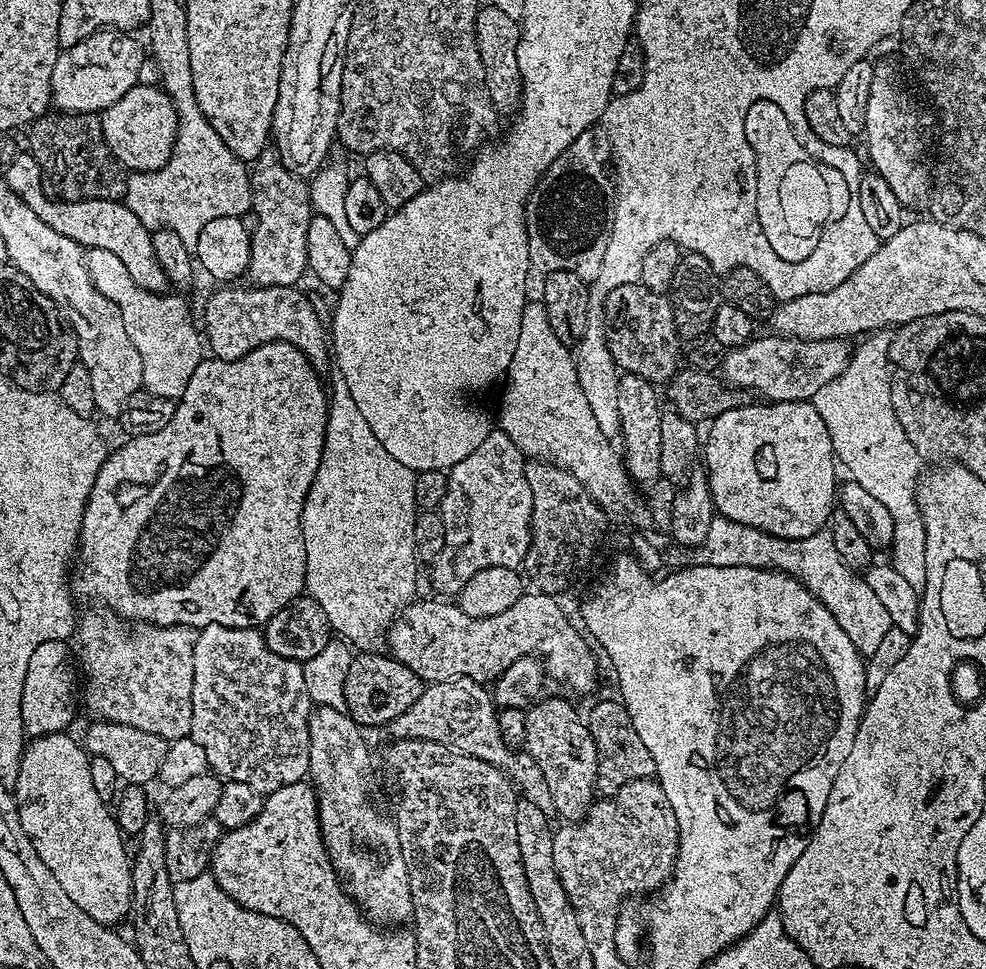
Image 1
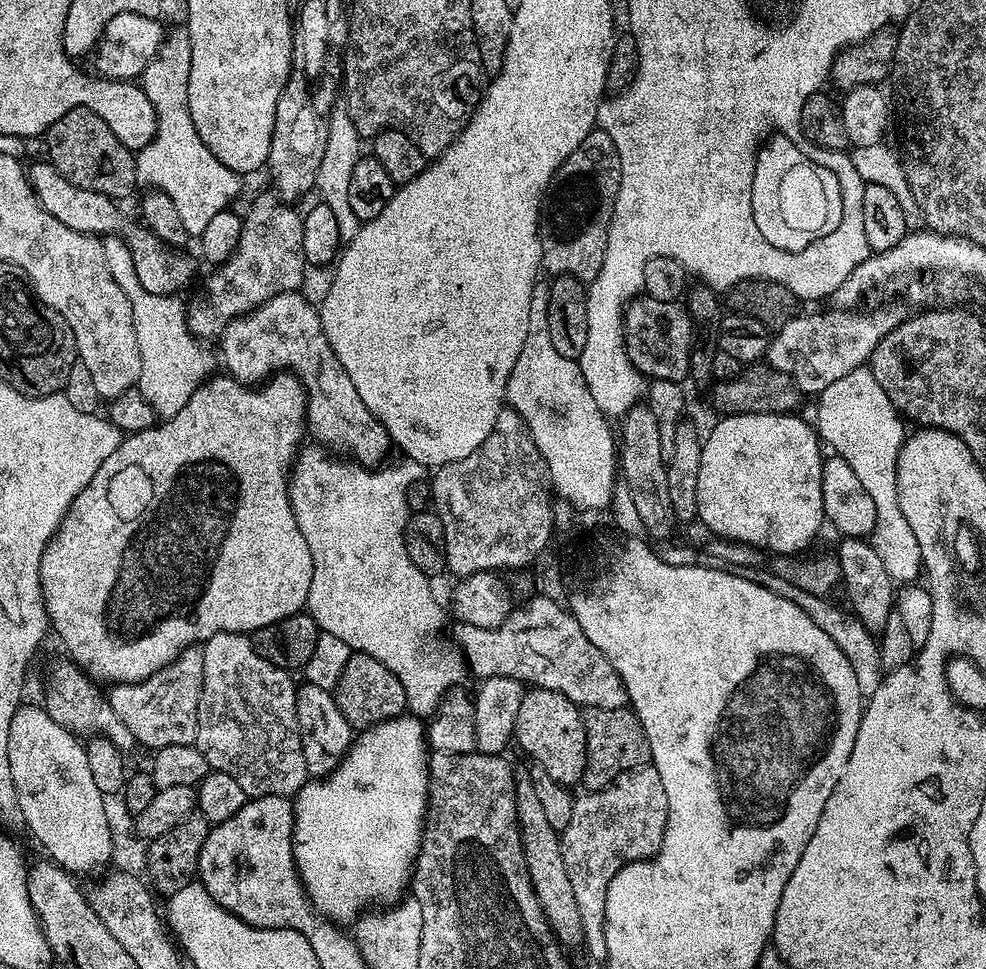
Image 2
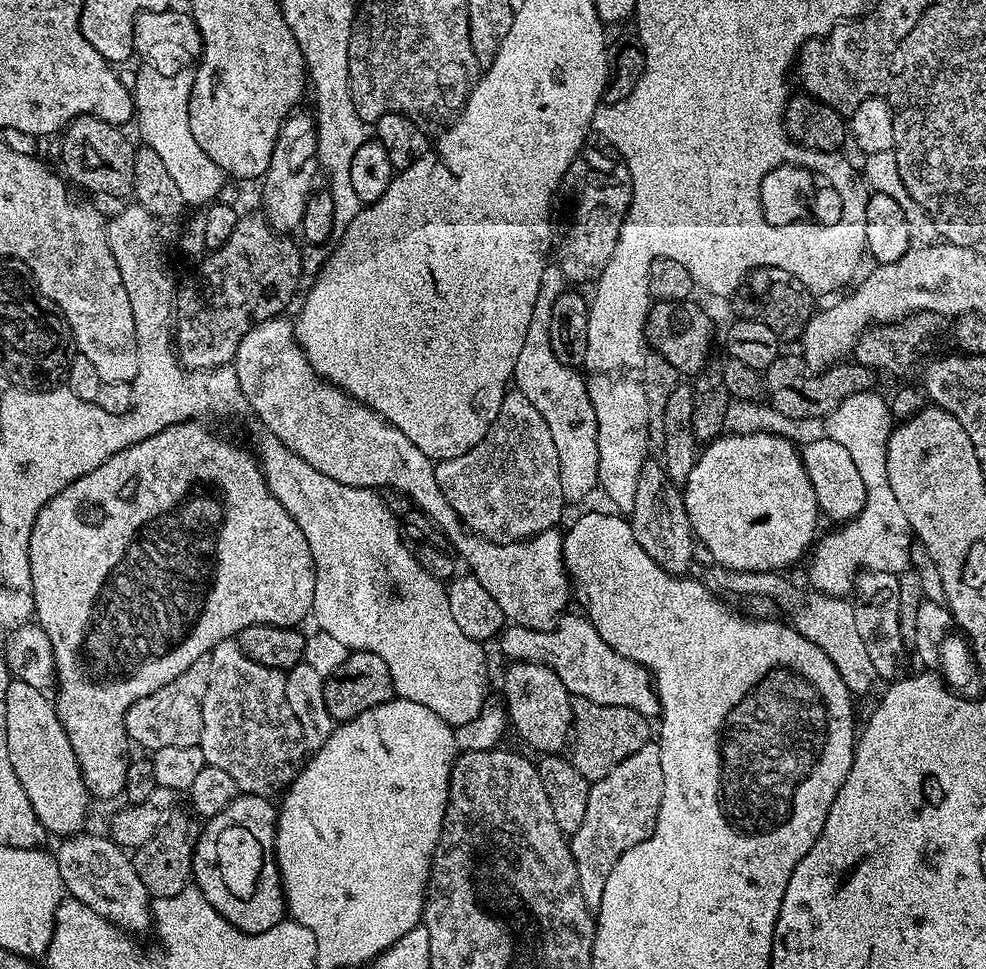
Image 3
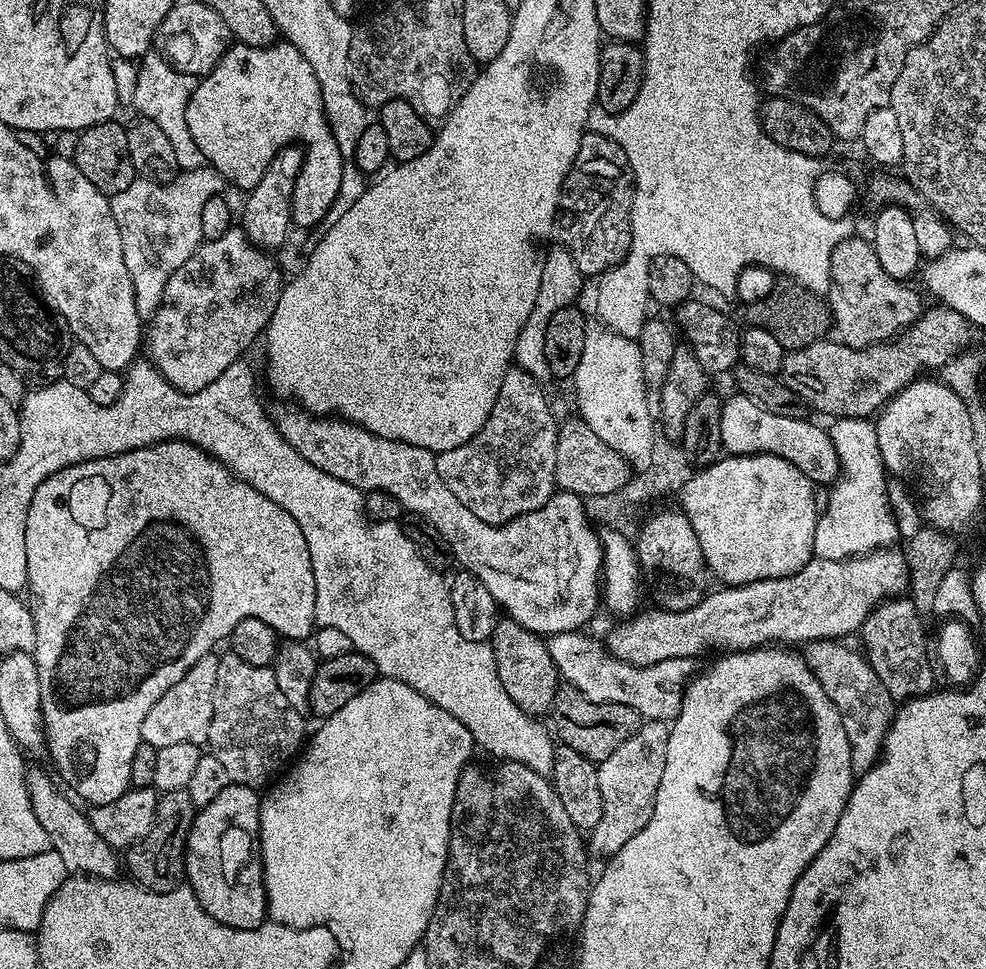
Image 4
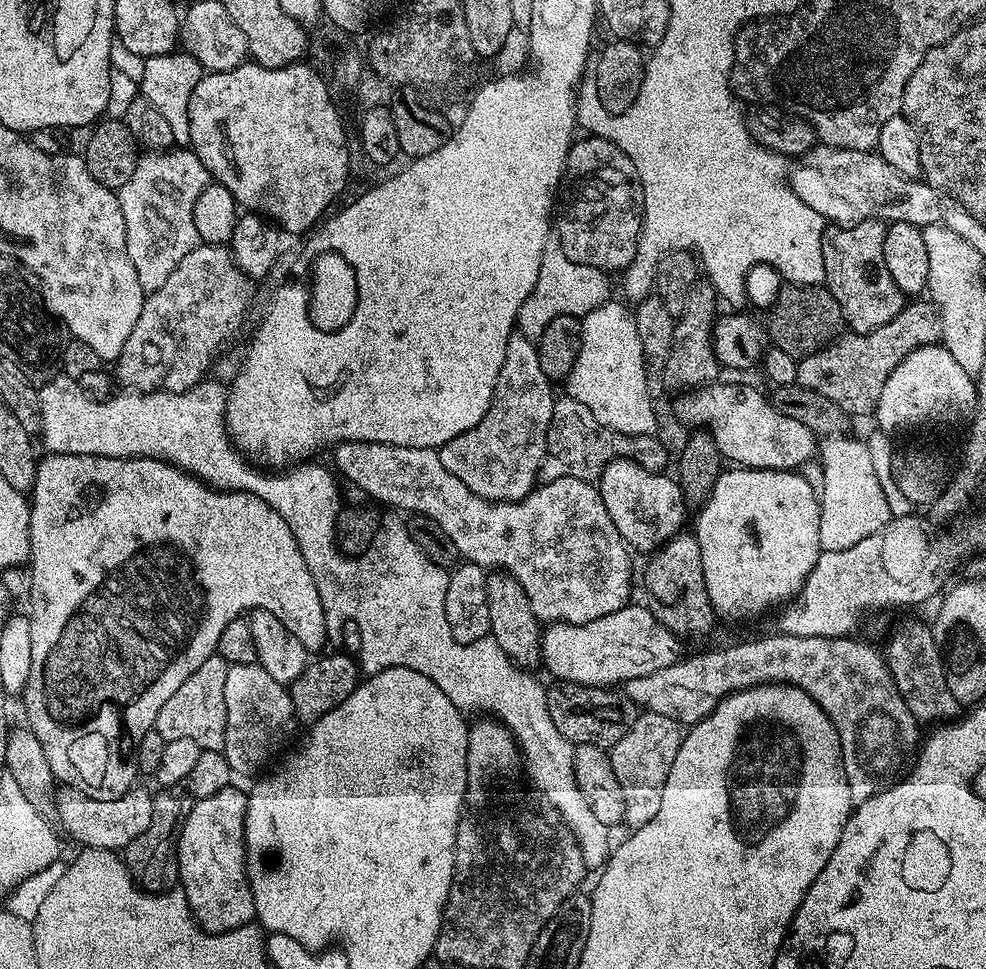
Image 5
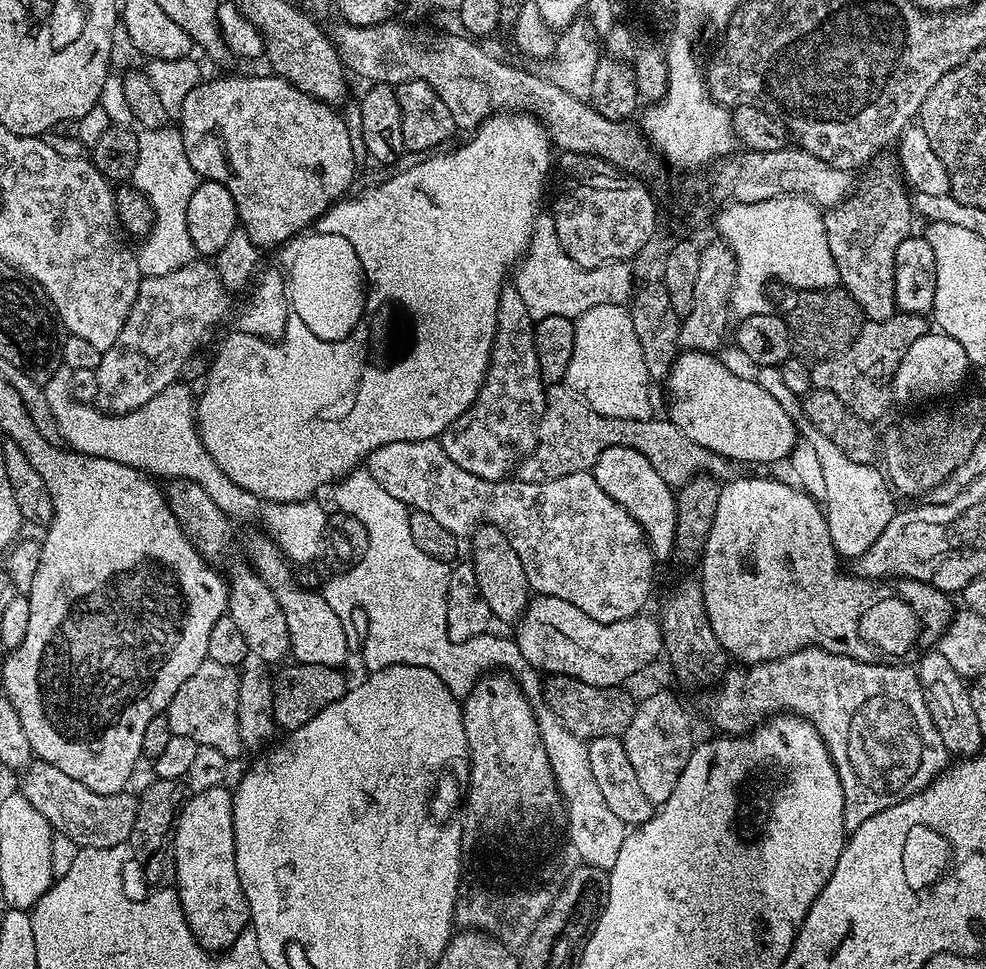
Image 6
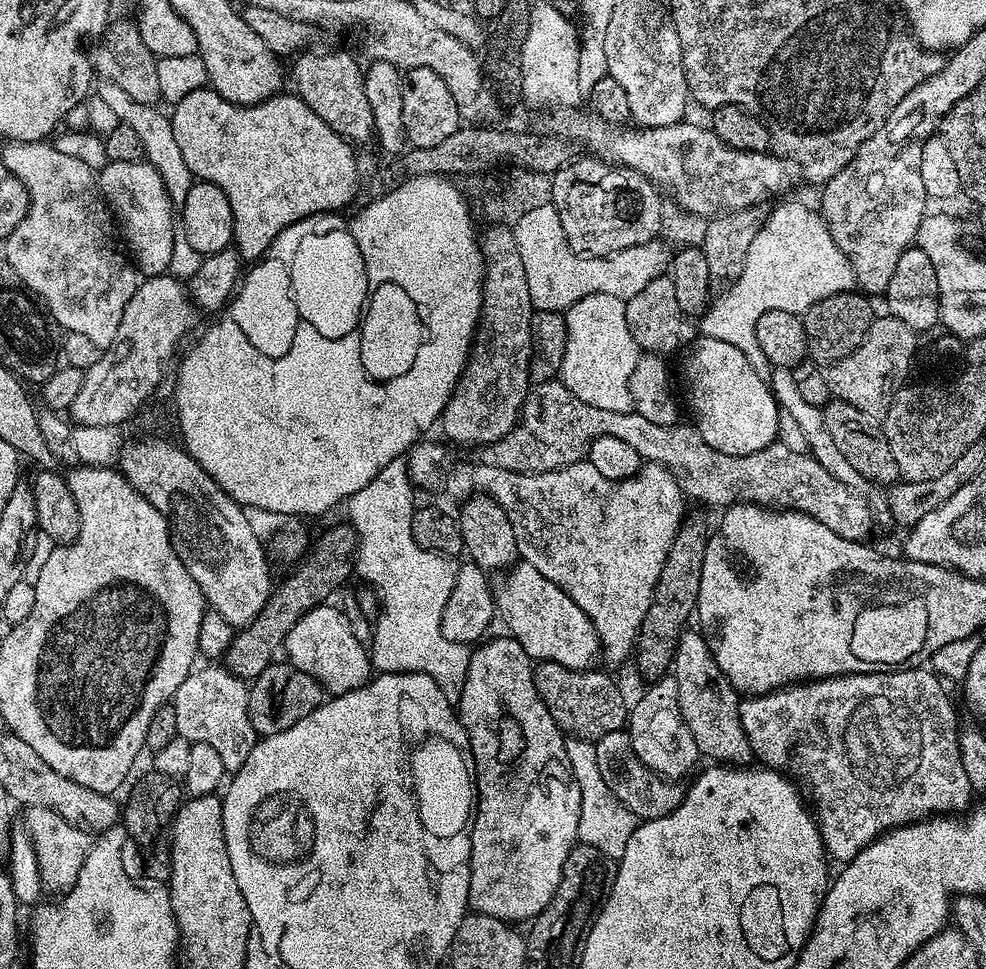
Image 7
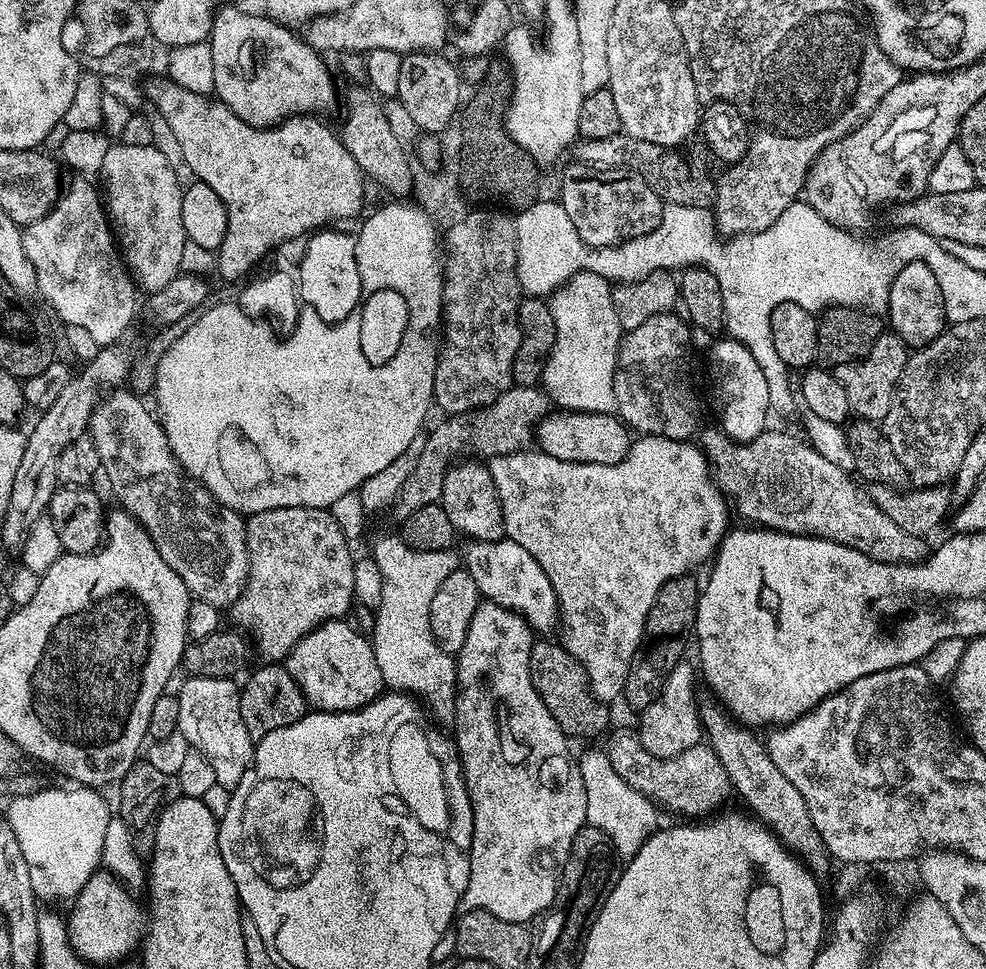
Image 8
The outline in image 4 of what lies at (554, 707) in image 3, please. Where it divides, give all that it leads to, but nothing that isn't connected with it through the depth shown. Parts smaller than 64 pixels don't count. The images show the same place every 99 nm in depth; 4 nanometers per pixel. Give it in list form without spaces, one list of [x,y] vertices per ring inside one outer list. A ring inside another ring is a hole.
[[[511,618],[497,619],[490,643],[498,666],[498,678],[502,678],[506,694],[514,698],[514,702],[527,716],[540,718],[543,712],[544,715],[551,713],[554,694],[562,681],[554,658],[550,658],[547,643]]]

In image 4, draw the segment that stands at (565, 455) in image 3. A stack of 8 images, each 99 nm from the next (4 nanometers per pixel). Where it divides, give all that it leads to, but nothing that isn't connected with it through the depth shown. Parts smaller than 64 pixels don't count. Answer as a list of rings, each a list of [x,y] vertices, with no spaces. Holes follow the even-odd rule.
[[[563,246],[549,247],[545,253],[542,268],[541,285],[538,295],[526,323],[519,331],[518,341],[515,343],[515,354],[513,356],[515,365],[526,370],[534,379],[543,381],[549,375],[548,363],[546,362],[546,323],[555,311],[564,309],[571,305],[572,300],[580,292],[583,276],[574,266],[573,258],[568,249]]]

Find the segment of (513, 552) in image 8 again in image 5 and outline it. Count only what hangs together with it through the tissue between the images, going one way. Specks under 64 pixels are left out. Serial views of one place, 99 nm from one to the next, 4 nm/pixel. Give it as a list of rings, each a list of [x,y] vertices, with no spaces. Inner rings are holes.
[[[629,602],[614,614],[606,614],[597,620],[585,620],[579,624],[549,623],[543,629],[540,638],[540,658],[543,667],[548,667],[549,674],[556,676],[552,678],[557,681],[569,680],[591,688],[620,686],[627,680],[654,674],[654,670],[662,670],[676,663],[682,656],[679,643],[681,644],[681,641],[676,633],[666,630],[666,626],[662,626],[662,622],[654,618],[654,614],[647,606],[643,603]]]

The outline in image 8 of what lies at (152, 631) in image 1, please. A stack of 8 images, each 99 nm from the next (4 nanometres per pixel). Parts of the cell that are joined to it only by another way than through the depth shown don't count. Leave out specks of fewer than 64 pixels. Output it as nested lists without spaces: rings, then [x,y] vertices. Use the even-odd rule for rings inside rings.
[[[189,675],[178,689],[178,731],[195,751],[208,759],[214,766],[216,783],[233,789],[242,782],[242,774],[252,762],[254,741],[242,722],[240,688],[235,679],[198,677]]]

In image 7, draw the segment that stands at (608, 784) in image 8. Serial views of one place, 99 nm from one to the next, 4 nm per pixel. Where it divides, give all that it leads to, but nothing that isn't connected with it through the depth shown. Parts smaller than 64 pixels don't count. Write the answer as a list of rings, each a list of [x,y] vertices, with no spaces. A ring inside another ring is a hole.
[[[575,738],[567,741],[568,764],[572,767],[574,778],[580,787],[582,806],[580,807],[580,821],[578,822],[578,840],[581,844],[594,846],[594,850],[602,850],[614,861],[619,861],[622,854],[626,854],[626,842],[630,834],[634,834],[637,826],[636,815],[622,806],[616,800],[616,795],[606,786],[601,771],[598,770],[598,754],[596,745],[590,740]]]

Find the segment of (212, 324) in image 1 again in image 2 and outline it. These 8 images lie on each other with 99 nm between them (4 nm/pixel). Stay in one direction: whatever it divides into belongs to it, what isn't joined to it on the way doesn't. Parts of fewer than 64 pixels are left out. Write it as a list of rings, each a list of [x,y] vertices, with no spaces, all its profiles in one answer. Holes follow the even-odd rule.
[[[303,291],[283,292],[253,312],[230,321],[218,337],[219,359],[223,367],[224,364],[228,367],[225,368],[227,375],[242,384],[255,385],[281,370],[290,370],[303,382],[308,396],[306,428],[316,439],[313,441],[333,449],[345,448],[349,452],[345,453],[365,468],[383,465],[387,461],[384,459],[388,456],[388,448],[393,447],[392,439],[388,437],[384,423],[369,410],[362,398],[358,398],[350,374],[346,374],[342,362],[338,362],[322,330],[317,305],[311,304],[304,295]]]

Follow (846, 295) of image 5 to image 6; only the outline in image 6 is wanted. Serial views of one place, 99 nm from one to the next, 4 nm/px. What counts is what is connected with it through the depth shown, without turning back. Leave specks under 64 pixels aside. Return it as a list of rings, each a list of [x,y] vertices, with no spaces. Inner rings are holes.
[[[888,168],[874,169],[841,204],[824,212],[824,233],[840,275],[839,283],[858,302],[868,320],[885,320],[896,315],[894,254],[914,232],[913,197],[905,181],[893,172]]]

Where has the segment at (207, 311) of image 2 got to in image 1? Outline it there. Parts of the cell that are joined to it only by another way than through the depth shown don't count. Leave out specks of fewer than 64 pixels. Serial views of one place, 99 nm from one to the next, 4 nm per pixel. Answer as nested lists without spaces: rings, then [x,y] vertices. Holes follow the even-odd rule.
[[[269,158],[261,159],[250,172],[250,179],[252,181],[252,212],[254,213],[254,217],[256,216],[257,224],[256,228],[254,224],[254,227],[251,229],[252,245],[250,246],[250,262],[248,263],[246,280],[249,285],[258,288],[265,288],[266,286],[286,286],[287,288],[291,288],[299,285],[301,283],[299,280],[302,279],[303,276],[306,276],[308,272],[306,242],[308,241],[308,231],[310,230],[310,222],[312,221],[314,213],[312,210],[312,203],[310,202],[310,194],[308,193],[308,184],[305,183],[301,177],[290,174],[290,170],[286,170],[286,166],[282,166],[282,162],[279,158],[271,158],[272,160],[268,159]]]

